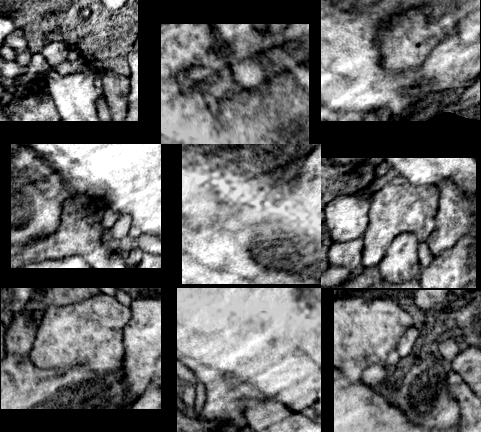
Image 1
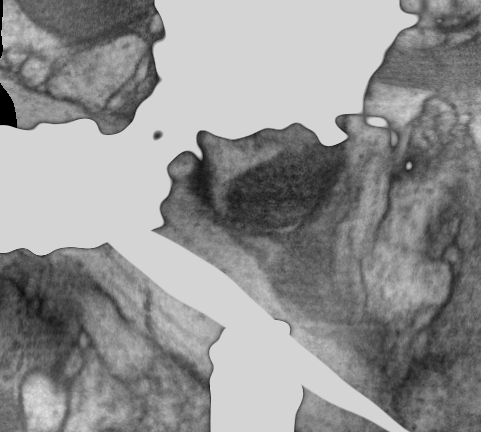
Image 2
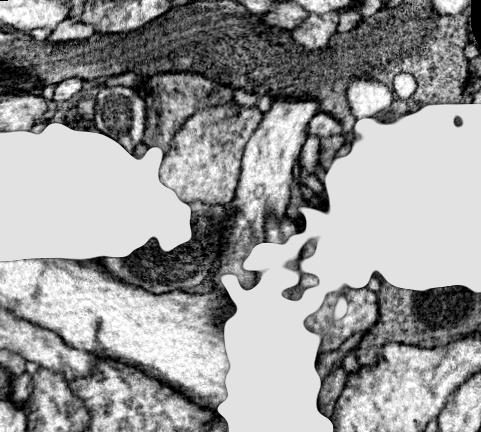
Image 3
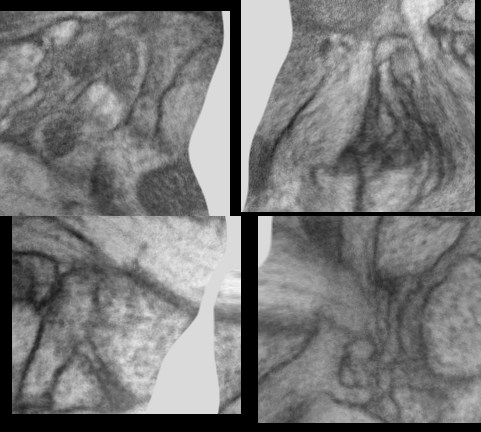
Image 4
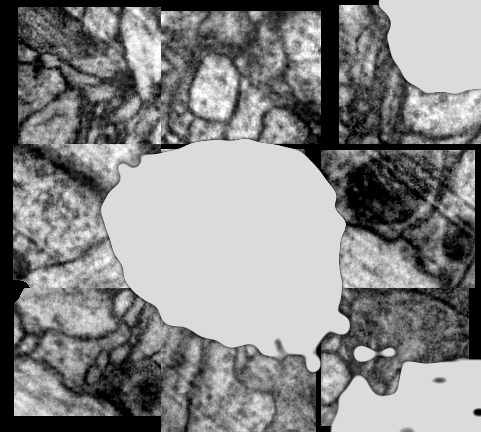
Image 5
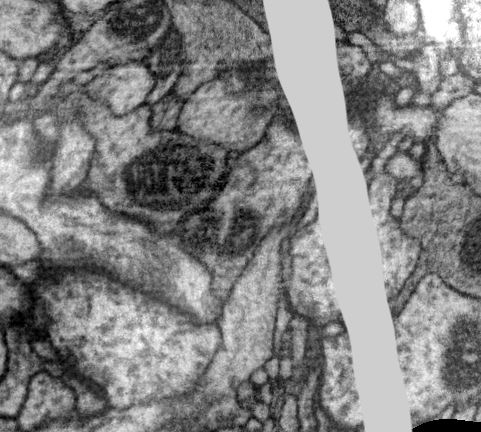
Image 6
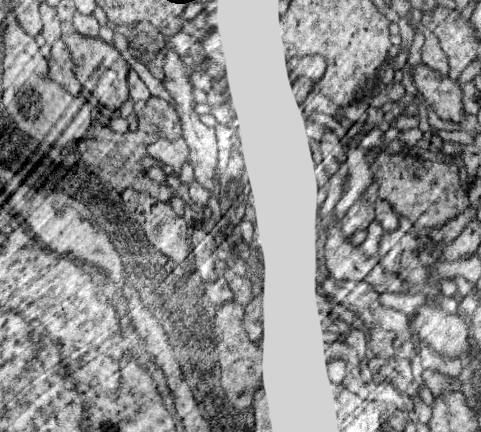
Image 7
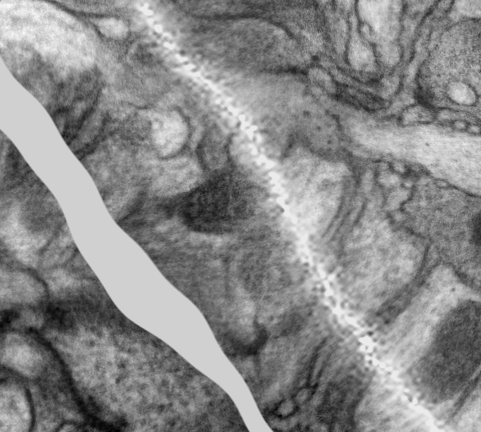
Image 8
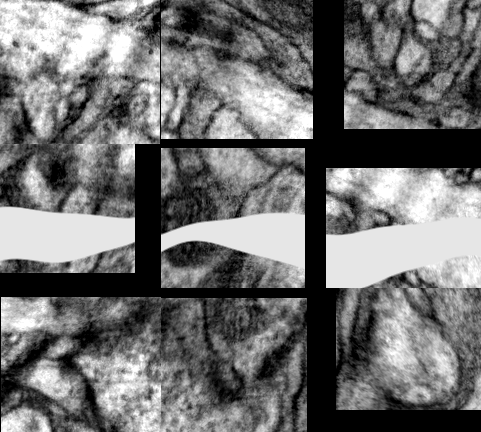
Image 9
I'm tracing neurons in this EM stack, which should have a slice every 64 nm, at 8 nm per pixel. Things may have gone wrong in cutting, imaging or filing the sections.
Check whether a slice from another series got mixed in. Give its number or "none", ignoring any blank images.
7

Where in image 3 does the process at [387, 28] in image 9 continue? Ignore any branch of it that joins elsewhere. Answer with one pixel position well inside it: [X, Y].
[289, 13]

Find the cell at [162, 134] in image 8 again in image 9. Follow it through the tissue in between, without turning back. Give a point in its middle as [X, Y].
[154, 109]

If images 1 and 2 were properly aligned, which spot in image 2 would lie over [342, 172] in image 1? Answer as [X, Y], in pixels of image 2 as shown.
[46, 324]

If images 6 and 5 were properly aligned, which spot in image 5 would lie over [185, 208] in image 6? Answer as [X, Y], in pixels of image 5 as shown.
[404, 220]

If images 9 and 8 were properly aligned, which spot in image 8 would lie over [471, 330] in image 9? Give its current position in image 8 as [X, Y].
[446, 235]

